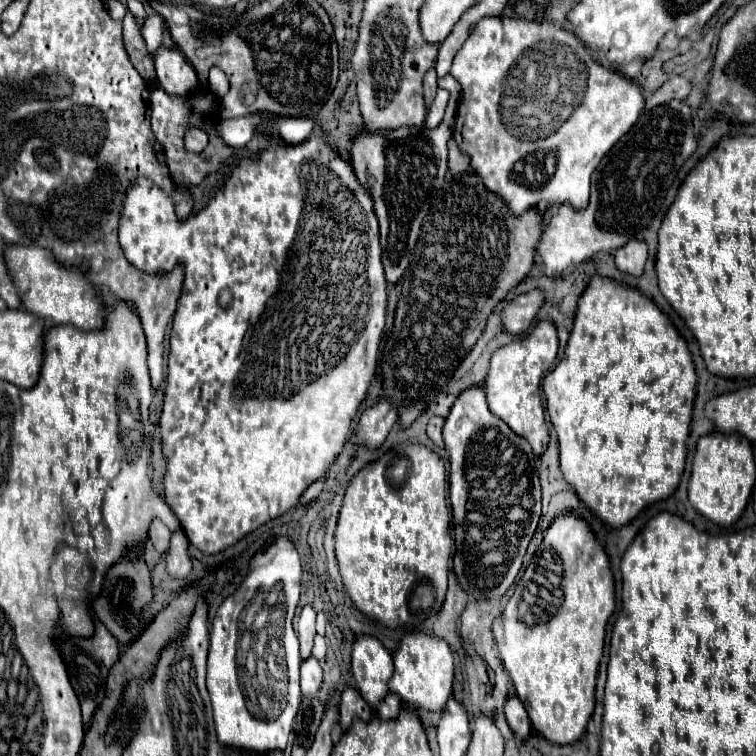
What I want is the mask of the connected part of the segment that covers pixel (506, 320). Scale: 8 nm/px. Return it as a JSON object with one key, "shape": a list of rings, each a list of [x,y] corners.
{"shape":[[[530,291],[530,293],[514,297],[502,309],[502,317],[500,317],[502,331],[508,335],[524,333],[530,327],[532,319],[536,317],[542,301],[544,301],[544,295],[540,291]]]}

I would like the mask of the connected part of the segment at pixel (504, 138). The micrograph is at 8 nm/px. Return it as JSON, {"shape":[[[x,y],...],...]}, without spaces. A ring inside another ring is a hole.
{"shape":[[[486,17],[466,39],[454,57],[450,73],[462,85],[454,135],[460,149],[470,155],[472,169],[490,191],[498,191],[514,215],[530,207],[546,209],[552,203],[570,203],[584,209],[590,201],[590,177],[612,145],[630,131],[644,111],[644,93],[638,83],[612,67],[598,65],[576,37],[556,23],[530,21],[524,17]],[[554,151],[558,165],[552,179],[540,187],[530,187],[514,179],[514,165],[534,153]]]}

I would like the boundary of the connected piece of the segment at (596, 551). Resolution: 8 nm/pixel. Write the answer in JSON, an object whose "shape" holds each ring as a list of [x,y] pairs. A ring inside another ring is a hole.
{"shape":[[[566,511],[558,515],[544,533],[534,559],[524,569],[504,613],[494,621],[494,637],[500,659],[512,677],[520,701],[526,705],[530,721],[538,733],[558,745],[574,743],[586,729],[594,711],[594,687],[598,663],[604,651],[606,623],[614,613],[614,577],[604,547],[596,541],[590,523]]]}

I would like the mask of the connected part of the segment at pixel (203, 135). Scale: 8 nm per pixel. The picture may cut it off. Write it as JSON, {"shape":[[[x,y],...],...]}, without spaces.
{"shape":[[[190,127],[190,129],[186,129],[186,133],[184,133],[186,137],[184,137],[184,149],[188,151],[188,153],[202,153],[206,147],[208,147],[208,141],[210,141],[210,137],[208,137],[208,133],[206,131],[202,131],[202,129],[196,129],[196,127]]]}

